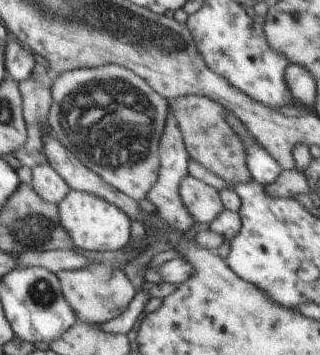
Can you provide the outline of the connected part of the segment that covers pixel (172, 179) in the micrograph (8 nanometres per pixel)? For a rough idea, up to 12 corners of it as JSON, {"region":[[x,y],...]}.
{"region":[[173,112],[159,140],[159,177],[146,198],[179,234],[195,220],[179,195],[190,157]]}

